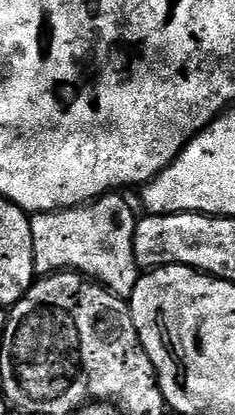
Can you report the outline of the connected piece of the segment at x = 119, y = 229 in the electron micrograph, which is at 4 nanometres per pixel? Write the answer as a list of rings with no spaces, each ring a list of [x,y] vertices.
[[[114,191],[85,205],[34,214],[30,218],[34,272],[38,276],[79,272],[128,300],[137,286],[141,269],[134,255],[137,214],[123,197]]]

